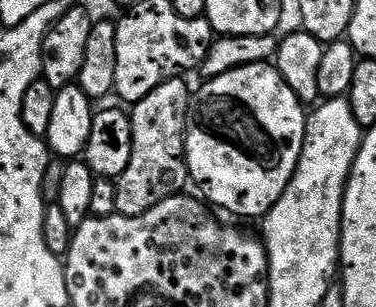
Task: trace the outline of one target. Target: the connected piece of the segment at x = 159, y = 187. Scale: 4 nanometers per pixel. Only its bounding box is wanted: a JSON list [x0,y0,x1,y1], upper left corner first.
[115,77,193,216]

